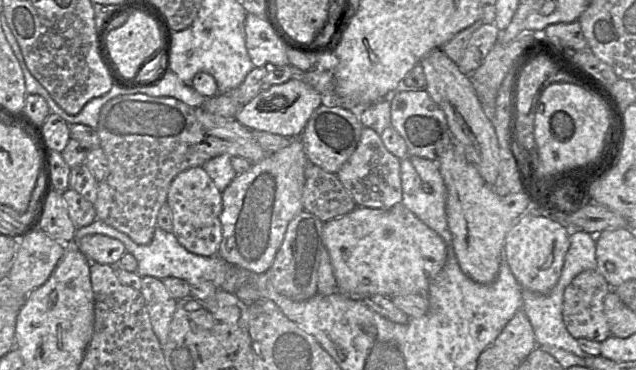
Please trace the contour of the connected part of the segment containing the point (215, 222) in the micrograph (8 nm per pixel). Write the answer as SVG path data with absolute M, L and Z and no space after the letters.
M202 167L189 168L171 182L167 204L172 212L172 233L187 251L204 257L217 256L222 240L222 192Z

